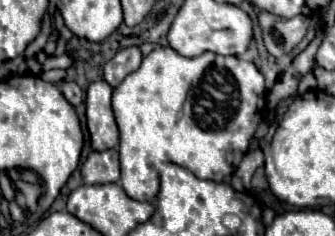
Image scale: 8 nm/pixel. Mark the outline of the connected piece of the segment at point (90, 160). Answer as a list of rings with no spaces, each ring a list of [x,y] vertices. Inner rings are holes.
[[[91,152],[81,166],[81,176],[85,184],[105,184],[119,180],[119,152]]]

